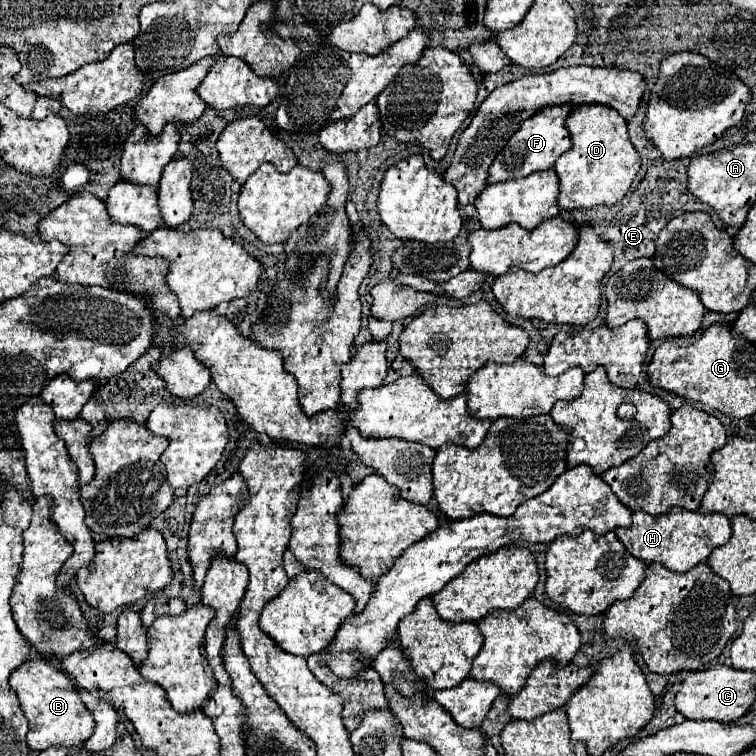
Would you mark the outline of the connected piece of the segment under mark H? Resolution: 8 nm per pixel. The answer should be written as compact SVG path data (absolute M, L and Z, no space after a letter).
M674 508L672 512L662 516L636 512L632 516L632 526L618 528L616 536L634 558L644 560L646 564L660 562L668 570L688 572L696 564L704 562L714 548L726 544L732 536L732 530L730 530L730 520L722 514L700 514L700 512L686 512L682 508Z

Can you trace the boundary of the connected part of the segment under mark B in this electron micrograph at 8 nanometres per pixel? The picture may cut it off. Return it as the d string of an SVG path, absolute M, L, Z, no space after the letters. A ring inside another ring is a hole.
M34 656L24 662L12 676L10 686L18 692L20 706L28 718L28 746L32 750L46 750L50 746L82 746L94 732L94 718L90 710L78 696L74 680L70 680L62 670L56 670L46 658Z

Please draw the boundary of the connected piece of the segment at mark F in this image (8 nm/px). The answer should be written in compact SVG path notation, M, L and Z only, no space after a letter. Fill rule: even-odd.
M558 104L558 106L546 106L540 108L534 116L522 122L518 132L508 140L504 150L494 158L490 166L488 182L502 182L512 178L524 178L536 170L548 170L554 166L554 162L570 150L570 134L566 130L566 118L572 112L572 104Z

